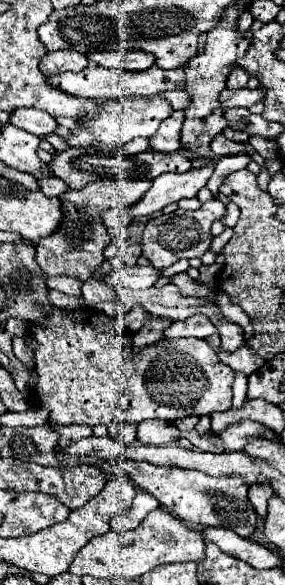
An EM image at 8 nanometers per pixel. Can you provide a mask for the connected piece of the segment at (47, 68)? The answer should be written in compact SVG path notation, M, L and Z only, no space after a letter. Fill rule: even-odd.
M64 49L64 51L52 51L48 53L42 61L40 61L40 71L46 77L58 75L58 73L68 73L68 71L80 71L88 65L86 55L72 51L72 49Z

